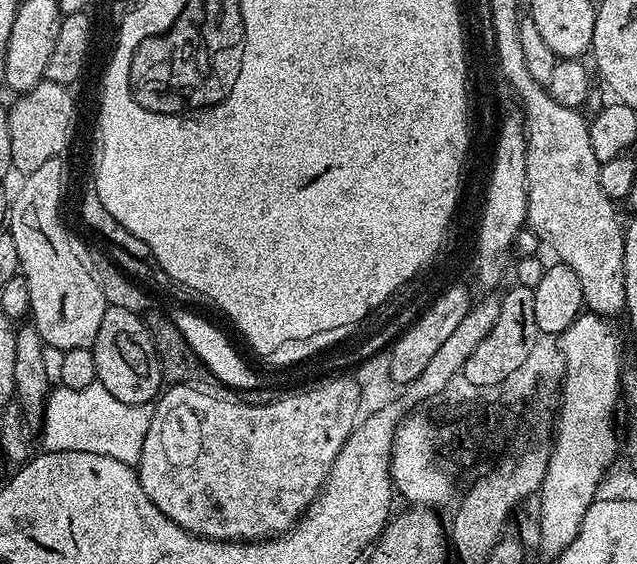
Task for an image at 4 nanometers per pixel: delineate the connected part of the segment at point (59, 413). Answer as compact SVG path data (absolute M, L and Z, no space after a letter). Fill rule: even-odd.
M96 380L82 389L57 387L45 403L45 420L40 426L41 441L48 451L91 451L136 466L143 455L143 439L151 427L153 405L122 403Z

